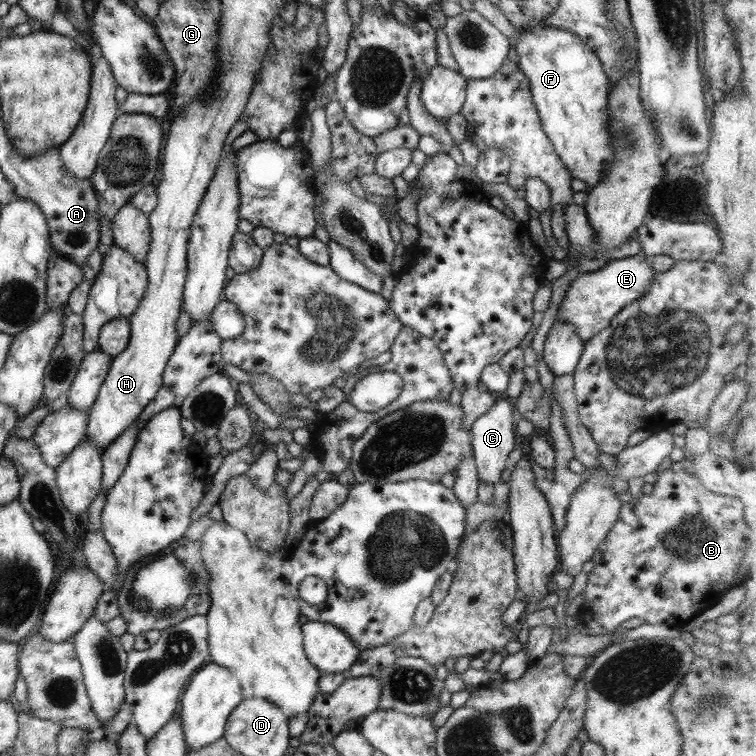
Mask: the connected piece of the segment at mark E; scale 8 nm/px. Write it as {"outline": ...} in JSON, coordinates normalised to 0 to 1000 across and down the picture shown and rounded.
{"outline":[[[849,333],[840,339],[813,343],[787,360],[767,361],[750,380],[735,411],[735,422],[755,427],[770,451],[779,450],[807,430],[808,422],[823,407],[848,394],[868,364],[861,356],[862,340]]]}

